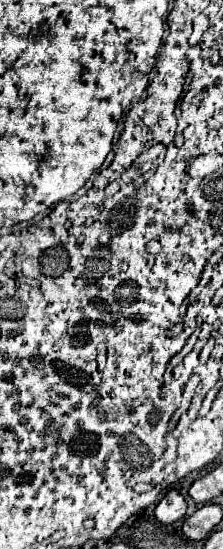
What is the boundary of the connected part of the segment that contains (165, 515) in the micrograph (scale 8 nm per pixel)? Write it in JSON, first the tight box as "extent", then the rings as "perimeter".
{"extent":[154,490,186,524],"perimeter":[[[168,490],[154,510],[154,516],[160,524],[174,524],[176,520],[184,518],[184,514],[186,514],[186,500],[178,490]]]}

